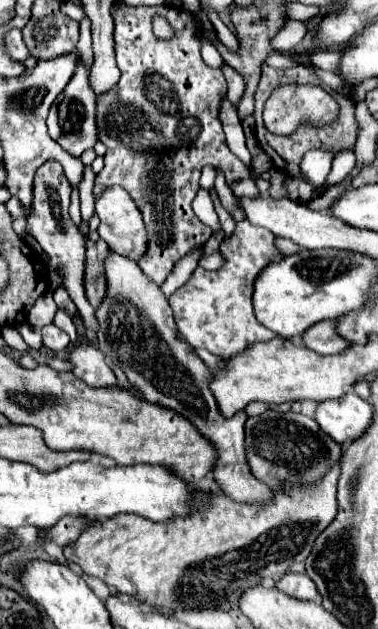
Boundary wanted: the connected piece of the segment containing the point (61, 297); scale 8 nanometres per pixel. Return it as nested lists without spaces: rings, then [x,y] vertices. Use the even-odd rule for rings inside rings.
[[[58,287],[58,289],[56,289],[54,301],[56,301],[58,309],[64,309],[72,319],[76,319],[76,307],[74,307],[74,303],[68,299],[68,293],[64,291],[64,287]]]

